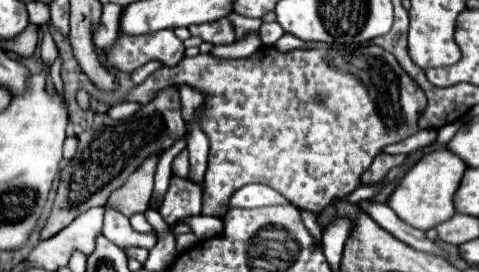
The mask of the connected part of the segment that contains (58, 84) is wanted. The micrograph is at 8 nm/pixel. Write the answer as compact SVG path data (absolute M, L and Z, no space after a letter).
M58 55L56 60L50 67L50 78L53 81L57 91L61 94L62 97L64 97L63 82L60 76L61 63L62 63L61 56Z

